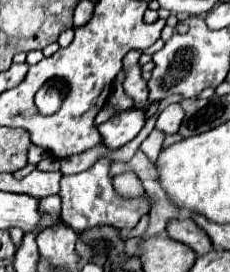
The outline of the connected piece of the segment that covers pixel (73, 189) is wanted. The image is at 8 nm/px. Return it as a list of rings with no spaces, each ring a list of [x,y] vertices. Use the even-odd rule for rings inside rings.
[[[101,157],[93,167],[77,175],[65,175],[61,179],[61,219],[67,223],[75,233],[87,231],[91,227],[109,225],[119,229],[133,229],[143,215],[149,213],[149,197],[143,199],[123,199],[113,187],[113,175],[109,173],[111,159]]]

